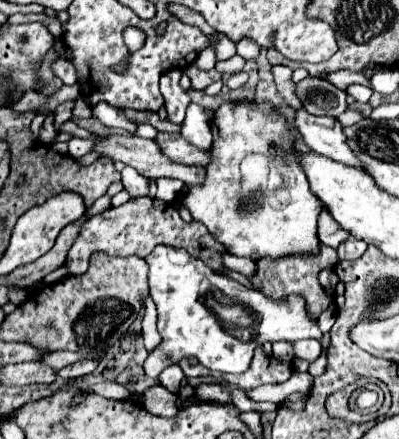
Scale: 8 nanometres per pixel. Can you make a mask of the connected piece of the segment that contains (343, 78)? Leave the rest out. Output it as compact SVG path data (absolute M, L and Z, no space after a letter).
M329 72L325 76L325 80L335 84L341 90L345 90L345 86L349 86L349 84L365 84L365 86L369 86L369 78L365 78L361 72Z

